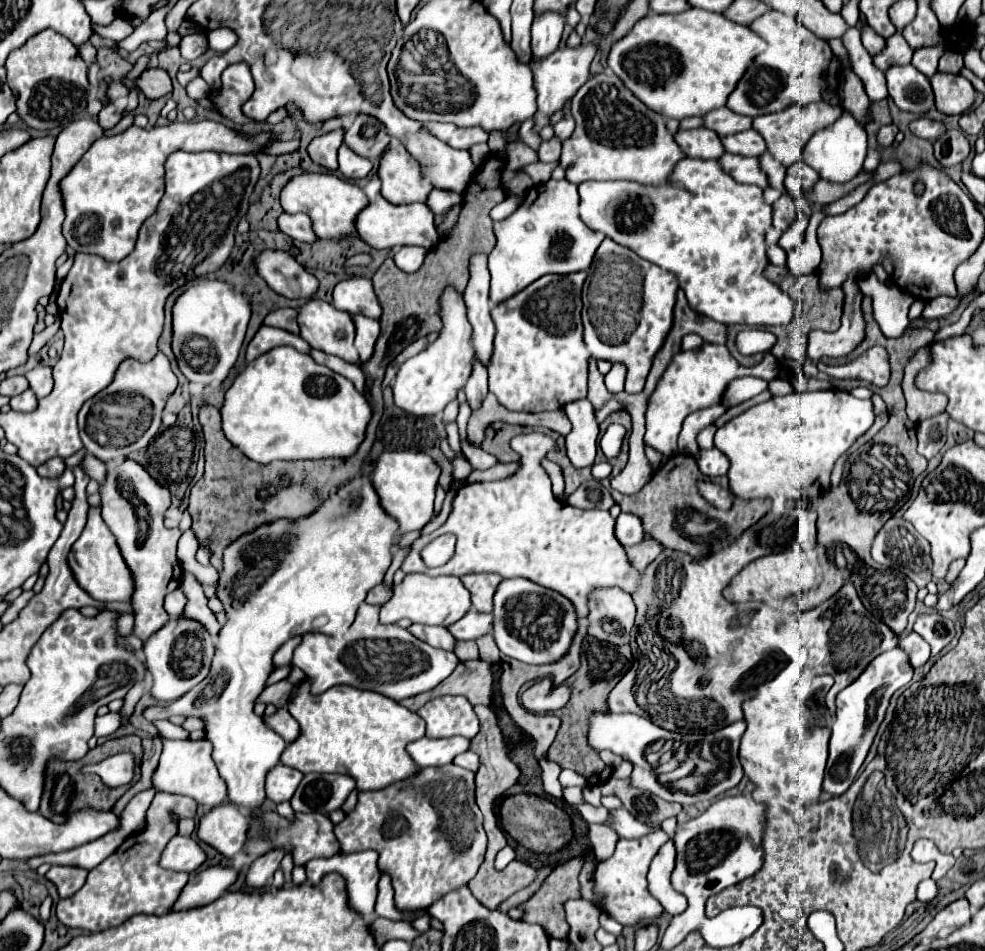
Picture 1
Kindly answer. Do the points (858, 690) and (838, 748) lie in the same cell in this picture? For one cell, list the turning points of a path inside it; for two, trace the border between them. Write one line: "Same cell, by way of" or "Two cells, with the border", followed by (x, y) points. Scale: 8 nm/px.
Same cell, by way of (855, 721)

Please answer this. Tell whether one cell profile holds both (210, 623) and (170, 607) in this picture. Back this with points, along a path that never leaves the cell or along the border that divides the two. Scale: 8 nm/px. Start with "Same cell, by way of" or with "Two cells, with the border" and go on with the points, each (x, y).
Two cells, with the border (178, 586), (185, 592), (185, 595), (188, 599), (185, 610), (178, 616), (178, 618)

